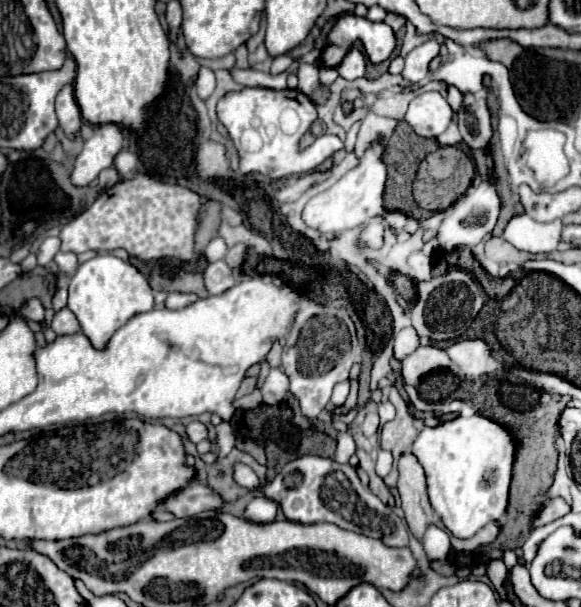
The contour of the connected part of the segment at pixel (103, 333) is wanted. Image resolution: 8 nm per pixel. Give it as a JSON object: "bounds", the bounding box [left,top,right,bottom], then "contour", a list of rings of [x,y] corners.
{"bounds":[67,254,153,348],"contour":[[[97,254],[77,268],[69,282],[67,308],[77,316],[83,334],[95,348],[103,348],[107,340],[137,312],[153,308],[153,290],[147,278],[129,262],[115,258],[113,254]]]}

